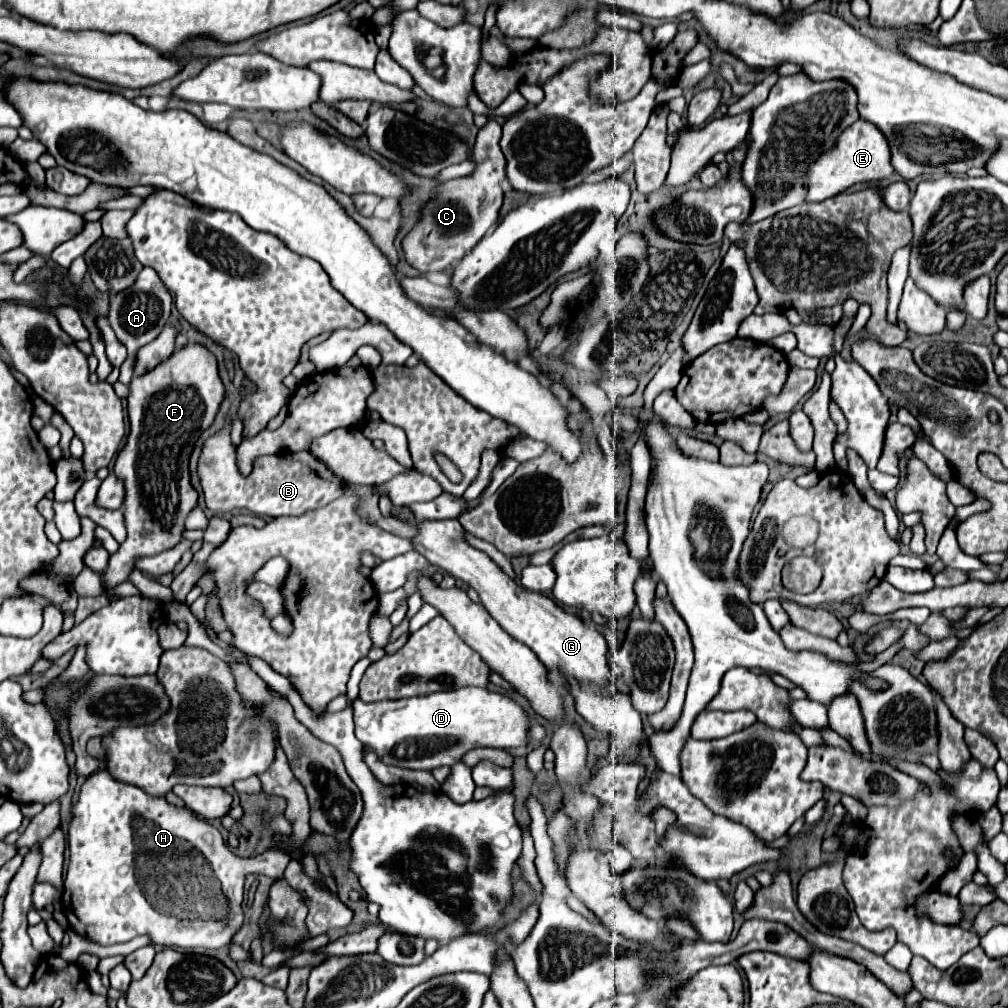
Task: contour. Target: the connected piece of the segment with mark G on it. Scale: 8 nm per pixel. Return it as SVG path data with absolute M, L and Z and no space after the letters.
M398 506L398 516L396 516L400 522L406 522L406 524L414 524L418 528L418 534L412 538L412 546L416 552L420 552L432 566L438 566L442 568L444 572L448 572L450 576L454 578L460 578L464 580L468 586L472 586L478 596L480 596L480 602L484 604L484 608L490 612L490 616L518 642L526 644L536 656L538 660L546 666L546 668L560 668L564 670L568 676L580 680L584 686L604 686L604 682L610 682L612 680L612 668L610 668L610 660L608 660L608 642L604 640L604 636L586 626L580 616L576 614L570 614L566 612L560 604L556 604L552 598L540 594L540 592L530 592L522 586L518 586L514 580L510 580L498 566L496 562L484 554L482 550L470 546L464 538L464 526L458 522L458 520L420 520L416 522L416 518L412 516L412 510L408 506Z

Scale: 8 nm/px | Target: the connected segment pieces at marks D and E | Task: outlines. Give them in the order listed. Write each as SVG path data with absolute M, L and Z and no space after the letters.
M474 686L368 704L358 698L354 702L354 722L356 738L372 748L382 762L410 770L452 766L474 748L510 750L528 742L528 714L508 696Z
M856 120L852 126L844 128L844 132L838 136L836 144L830 150L818 154L816 160L808 166L806 178L804 178L804 188L806 188L804 200L822 202L848 190L850 186L868 184L868 182L884 180L884 178L886 180L894 178L884 134L880 134L880 130L874 130L874 126L868 126L868 122Z

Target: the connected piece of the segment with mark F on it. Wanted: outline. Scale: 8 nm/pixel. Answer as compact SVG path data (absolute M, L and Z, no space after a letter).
M188 344L182 350L174 350L172 358L164 360L156 370L138 376L130 382L130 398L128 398L128 420L130 420L130 434L124 448L118 452L114 472L118 478L124 480L126 486L126 500L124 500L124 518L128 528L128 538L120 546L116 554L110 556L108 568L104 570L104 586L114 588L126 581L130 570L134 568L136 556L156 556L182 540L184 520L188 512L196 506L198 492L190 484L190 454L194 450L194 442L198 436L212 426L220 404L224 402L226 390L218 376L218 366L214 354L210 354L200 344Z

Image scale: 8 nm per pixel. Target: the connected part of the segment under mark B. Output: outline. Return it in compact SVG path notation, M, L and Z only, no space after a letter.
M230 422L204 442L198 472L202 490L206 494L206 506L216 514L226 514L232 508L246 508L262 518L300 516L306 510L326 506L342 494L342 480L338 480L310 452L256 458L250 476L244 478L236 468L236 446L230 442Z

